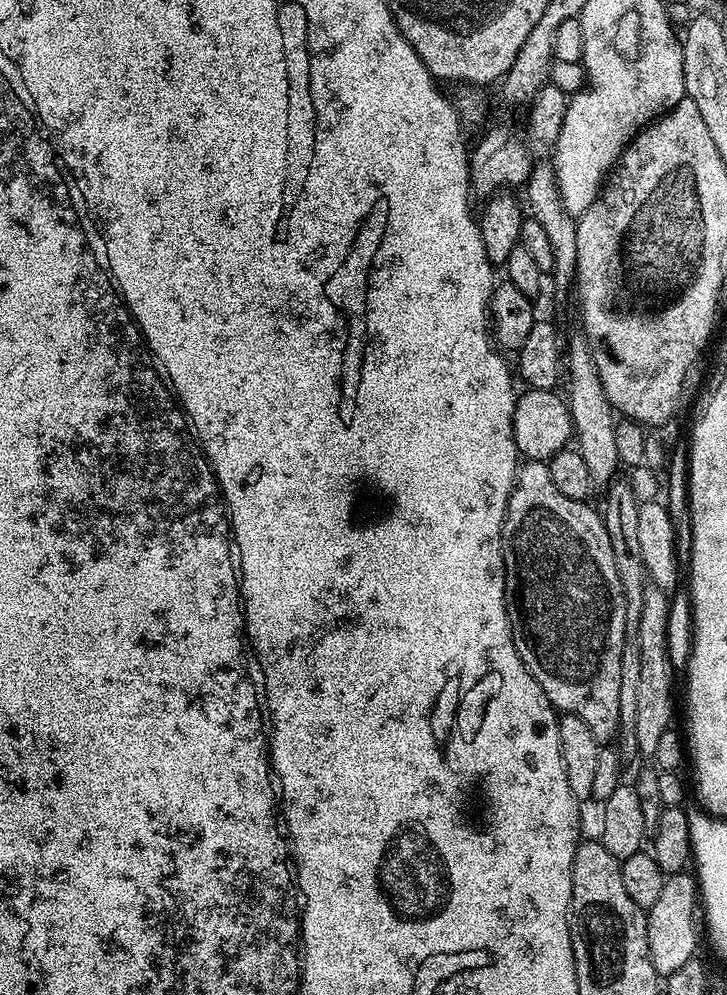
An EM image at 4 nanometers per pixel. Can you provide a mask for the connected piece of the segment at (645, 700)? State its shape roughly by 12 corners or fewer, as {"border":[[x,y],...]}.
{"border":[[643,592],[637,737],[655,757],[671,727],[669,595]]}

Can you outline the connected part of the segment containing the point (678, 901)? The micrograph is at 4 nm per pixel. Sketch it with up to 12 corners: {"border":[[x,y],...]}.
{"border":[[671,873],[646,915],[666,978],[697,955],[695,875]]}

